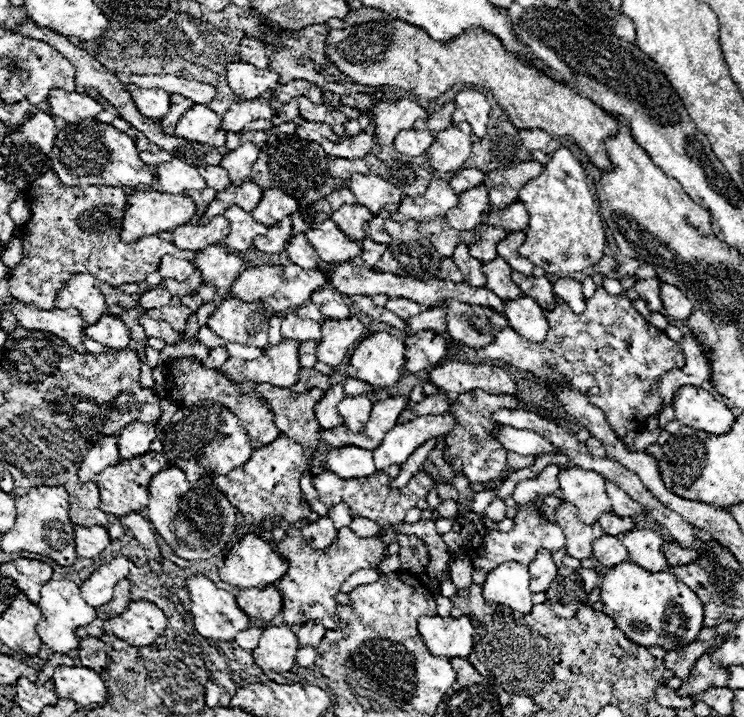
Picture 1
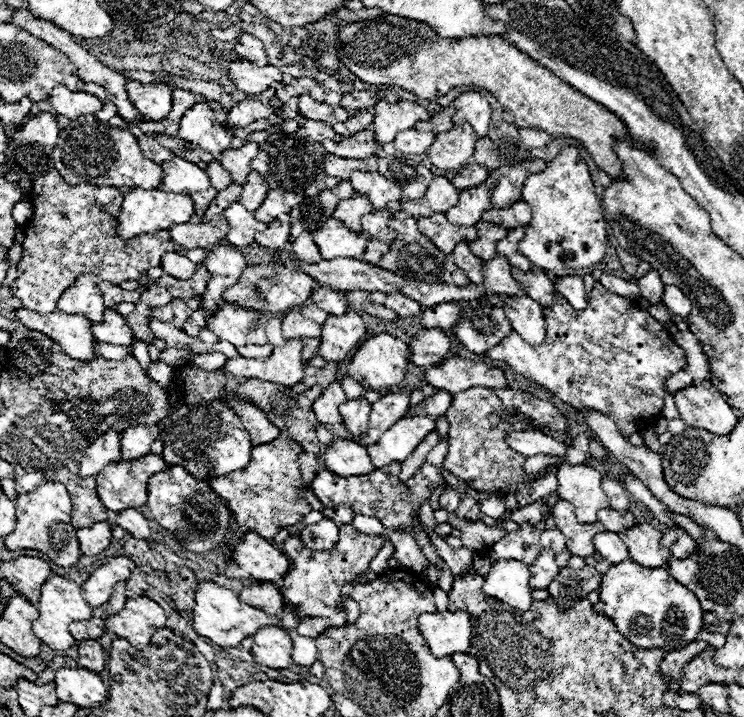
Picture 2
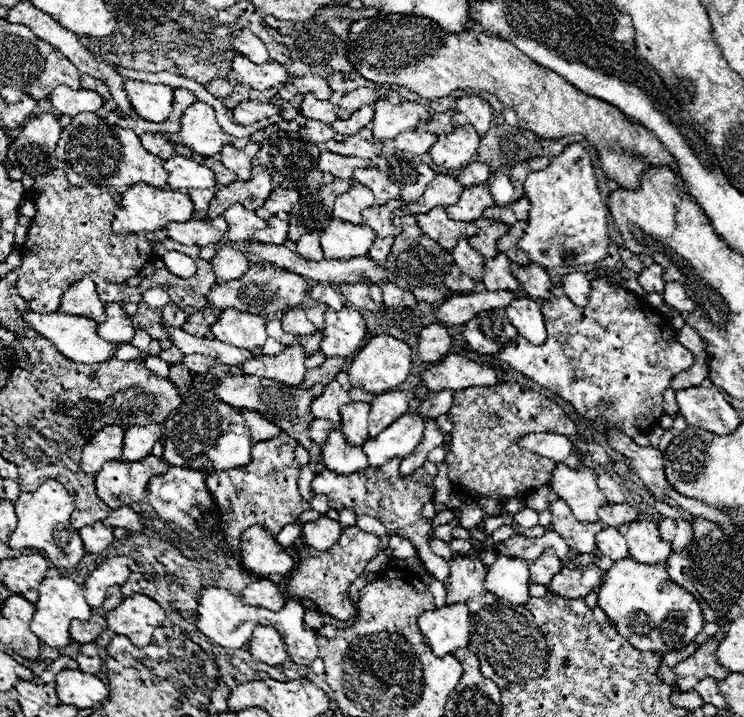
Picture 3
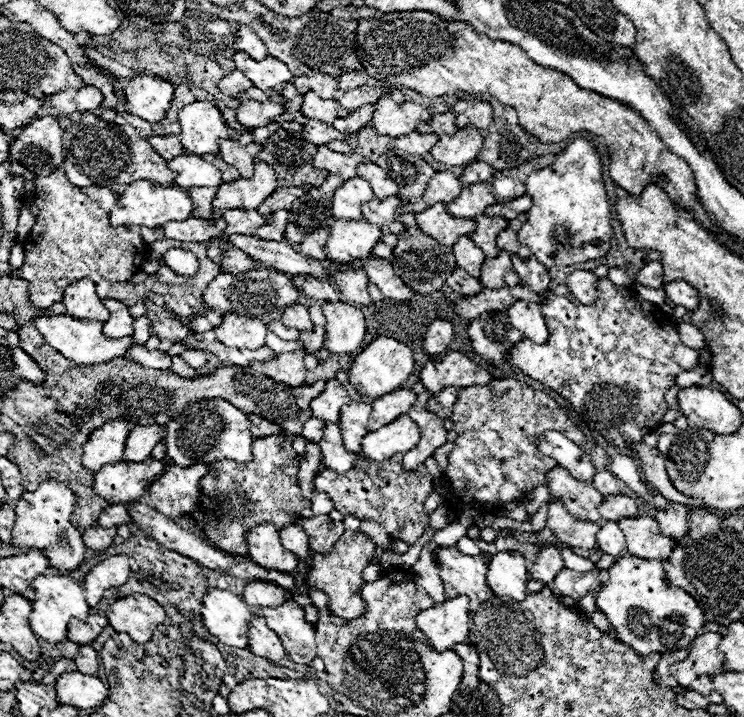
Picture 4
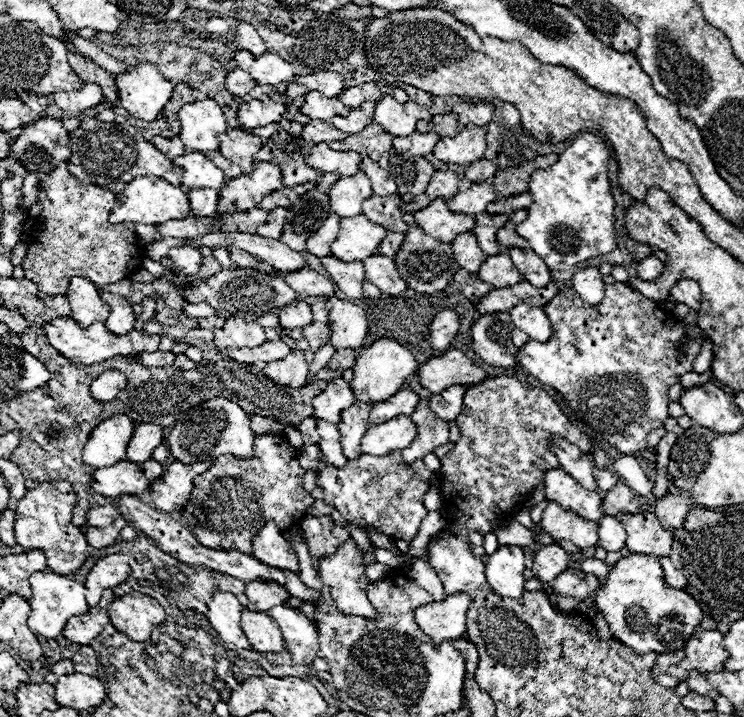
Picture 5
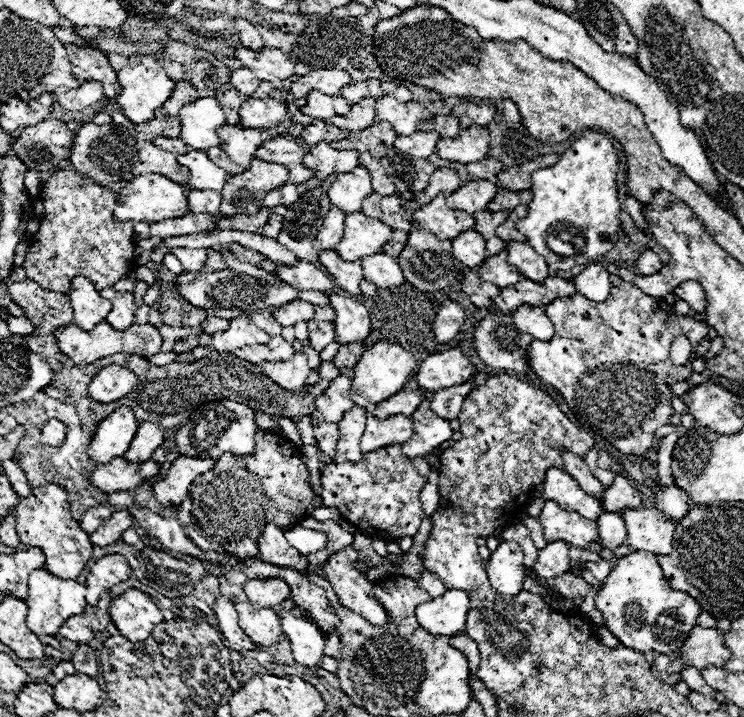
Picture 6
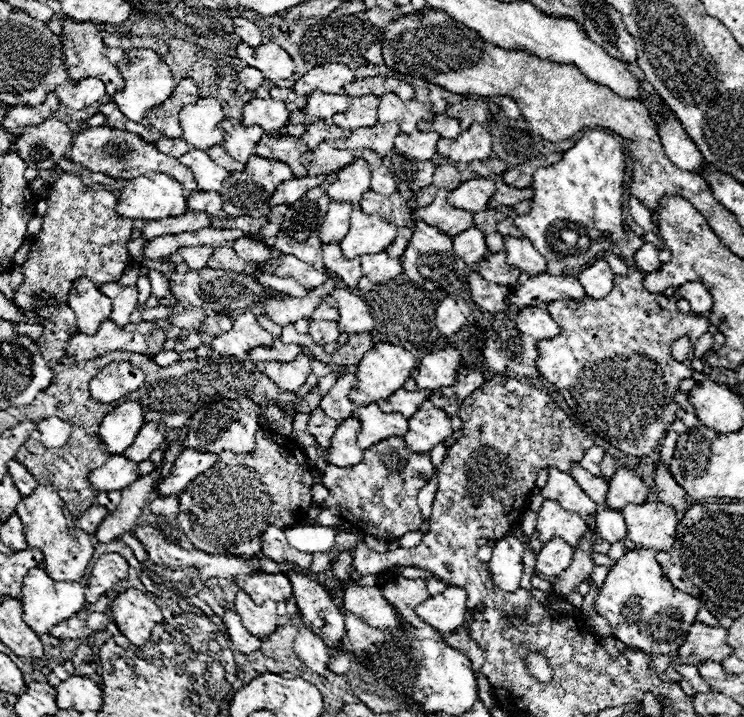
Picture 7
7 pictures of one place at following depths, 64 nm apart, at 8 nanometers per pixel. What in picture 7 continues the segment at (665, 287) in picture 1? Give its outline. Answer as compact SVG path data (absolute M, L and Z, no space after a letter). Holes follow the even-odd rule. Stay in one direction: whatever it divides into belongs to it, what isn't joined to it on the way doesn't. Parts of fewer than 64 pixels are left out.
M686 282L678 288L678 296L688 300L692 310L702 314L702 312L710 312L712 308L712 294L706 290L706 286L702 282Z

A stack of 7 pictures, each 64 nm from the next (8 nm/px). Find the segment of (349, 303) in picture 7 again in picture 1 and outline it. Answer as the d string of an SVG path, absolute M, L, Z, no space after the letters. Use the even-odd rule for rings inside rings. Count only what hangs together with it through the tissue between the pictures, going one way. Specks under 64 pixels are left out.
M356 316L344 320L326 320L322 324L322 338L316 350L318 360L336 368L364 338L364 324Z

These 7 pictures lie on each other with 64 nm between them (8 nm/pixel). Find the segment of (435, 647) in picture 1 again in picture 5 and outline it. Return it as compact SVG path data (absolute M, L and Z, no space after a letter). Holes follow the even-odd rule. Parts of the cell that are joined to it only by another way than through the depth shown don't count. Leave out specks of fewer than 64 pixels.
M464 592L450 594L444 600L416 608L416 624L434 642L464 638L468 606L470 606L468 594Z

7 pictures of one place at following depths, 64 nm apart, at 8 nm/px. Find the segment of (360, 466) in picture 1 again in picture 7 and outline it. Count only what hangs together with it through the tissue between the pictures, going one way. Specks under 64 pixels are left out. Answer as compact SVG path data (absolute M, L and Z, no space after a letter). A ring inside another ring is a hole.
M320 408L312 410L310 420L308 420L308 430L310 430L310 434L316 438L316 442L318 442L324 450L328 450L330 438L332 438L332 434L336 432L336 428L338 428L338 422L336 422L336 420L328 418Z

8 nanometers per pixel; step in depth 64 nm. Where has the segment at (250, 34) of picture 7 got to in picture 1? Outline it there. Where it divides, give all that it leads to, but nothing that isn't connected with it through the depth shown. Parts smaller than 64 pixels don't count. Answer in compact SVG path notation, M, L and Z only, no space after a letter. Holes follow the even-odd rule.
M244 36L238 44L238 56L242 62L254 64L258 68L268 68L268 56L264 52L264 44L252 36Z

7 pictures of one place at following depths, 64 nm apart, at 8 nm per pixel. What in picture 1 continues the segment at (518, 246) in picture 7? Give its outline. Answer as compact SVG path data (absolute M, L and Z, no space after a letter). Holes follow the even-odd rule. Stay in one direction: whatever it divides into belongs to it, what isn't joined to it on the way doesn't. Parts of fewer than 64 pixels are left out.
M512 272L512 280L520 286L520 290L534 298L544 310L550 310L554 308L556 304L556 296L552 292L552 282L546 278L546 276L524 276L520 272Z

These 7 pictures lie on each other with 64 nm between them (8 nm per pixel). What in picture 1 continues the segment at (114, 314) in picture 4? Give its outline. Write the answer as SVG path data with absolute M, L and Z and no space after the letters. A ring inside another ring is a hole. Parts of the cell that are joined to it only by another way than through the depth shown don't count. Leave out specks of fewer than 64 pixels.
M110 314L100 318L100 322L86 326L86 336L116 350L124 350L130 344L130 328Z

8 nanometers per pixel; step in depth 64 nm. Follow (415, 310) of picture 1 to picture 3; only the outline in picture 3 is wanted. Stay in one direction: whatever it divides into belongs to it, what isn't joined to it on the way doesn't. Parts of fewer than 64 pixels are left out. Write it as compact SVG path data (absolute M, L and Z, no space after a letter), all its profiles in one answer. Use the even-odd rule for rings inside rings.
M382 280L380 282L380 290L384 294L384 304L392 306L392 308L414 308L416 306L416 298L412 292L396 286L390 280Z

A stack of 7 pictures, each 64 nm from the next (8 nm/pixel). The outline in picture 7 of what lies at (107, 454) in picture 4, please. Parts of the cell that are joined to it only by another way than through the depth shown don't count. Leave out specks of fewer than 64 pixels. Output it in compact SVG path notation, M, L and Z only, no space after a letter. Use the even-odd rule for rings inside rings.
M128 400L104 416L100 424L100 438L104 440L110 454L122 454L132 446L138 430L144 426L142 406Z

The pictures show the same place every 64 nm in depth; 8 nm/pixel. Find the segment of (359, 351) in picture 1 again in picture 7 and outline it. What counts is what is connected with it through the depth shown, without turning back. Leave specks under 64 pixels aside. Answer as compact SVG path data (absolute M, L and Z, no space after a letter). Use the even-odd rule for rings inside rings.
M376 344L368 356L364 356L358 364L356 370L356 384L350 390L350 398L354 404L358 406L366 406L372 402L380 402L384 398L388 398L390 394L394 394L398 388L402 388L402 384L412 376L412 372L418 368L416 358L404 350L402 346L394 346L394 344Z

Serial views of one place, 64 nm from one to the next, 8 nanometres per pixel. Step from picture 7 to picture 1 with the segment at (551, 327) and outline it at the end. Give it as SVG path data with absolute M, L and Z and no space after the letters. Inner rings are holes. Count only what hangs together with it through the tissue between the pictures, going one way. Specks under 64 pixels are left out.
M528 296L506 300L504 314L510 322L510 328L516 330L528 342L544 342L548 332L548 322L544 318L542 308Z

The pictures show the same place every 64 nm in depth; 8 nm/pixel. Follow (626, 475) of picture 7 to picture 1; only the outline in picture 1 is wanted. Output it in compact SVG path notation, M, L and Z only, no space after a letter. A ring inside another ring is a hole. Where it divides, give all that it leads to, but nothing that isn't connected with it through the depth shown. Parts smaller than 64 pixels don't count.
M614 512L602 514L598 522L602 524L602 530L604 530L606 534L612 534L612 536L618 536L618 534L622 534L622 532L634 530L634 520L632 520L630 516L622 518L622 516L614 514Z

